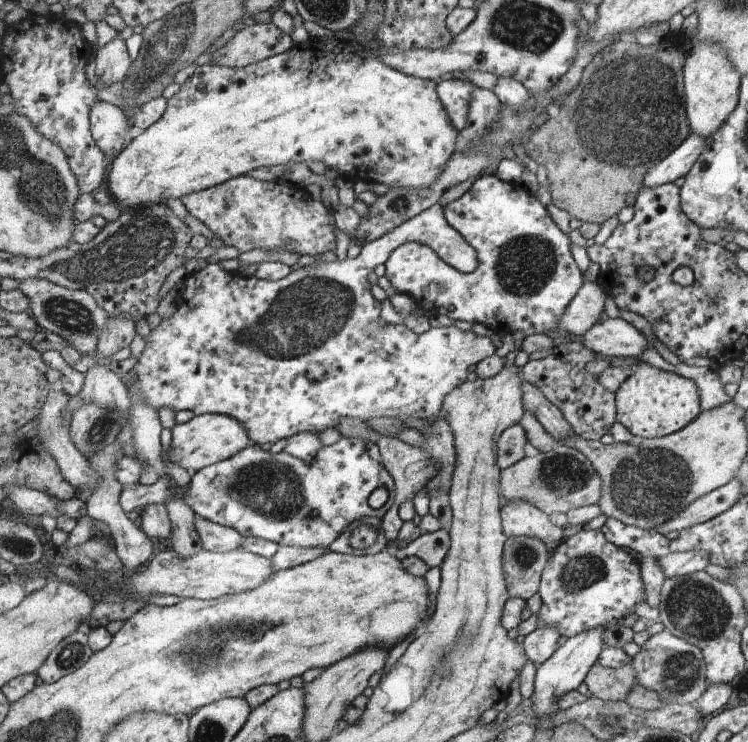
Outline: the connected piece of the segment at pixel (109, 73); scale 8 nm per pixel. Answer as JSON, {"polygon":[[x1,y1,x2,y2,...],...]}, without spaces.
{"polygon":[[119,38,110,41,95,53,96,76,105,85,122,82,131,69,131,58,127,44]]}

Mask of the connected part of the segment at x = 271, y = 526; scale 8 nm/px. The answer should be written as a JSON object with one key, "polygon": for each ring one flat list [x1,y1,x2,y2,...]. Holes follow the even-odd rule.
{"polygon":[[342,437,336,444,324,446,319,450,319,453,315,456,313,460,305,462,303,460,294,458,291,455,287,455,284,450,278,454,271,455,268,451,261,450,257,444,252,444,246,450,243,450,240,454,237,454,234,458,219,462,218,464,206,467,201,471,195,472,191,475,191,480,186,488,182,490,178,487,173,479,170,479,168,476,161,478,156,484,151,486,141,486,141,484,133,485,126,487,122,492,120,497,120,506,123,508,123,511,129,515,135,510,141,510,142,508,147,507,148,505,153,504,163,504,165,505,168,501,171,501,175,497,182,499,188,506,193,508,193,511,203,519,206,519,210,522,215,522,225,527,230,527,238,531,244,538,245,537,254,537,259,539,264,539,267,541,274,541,279,546,291,546,291,547,306,547,306,548,318,548,322,547,323,549,330,549,330,547,347,531,349,531,353,526,357,525,359,520,363,519,365,516,368,518,377,518,383,519,388,514,388,508,391,506,390,502,394,502,396,498,396,483,394,482,393,476,387,471,387,468,383,463,373,460,369,456,369,448,367,448,368,441,363,440,363,438,344,438],[385,487,389,493,390,502,385,506,381,507,378,510,373,510,369,506,369,496,377,490,377,488]]}

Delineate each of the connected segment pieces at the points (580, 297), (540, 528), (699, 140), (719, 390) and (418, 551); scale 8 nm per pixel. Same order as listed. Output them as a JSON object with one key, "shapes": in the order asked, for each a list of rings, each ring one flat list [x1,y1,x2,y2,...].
{"shapes":[[[599,281,585,282,560,319,560,330,585,335,605,317,605,296,607,293]],[[525,500,508,502,502,510,502,527,508,537,539,538,542,542,563,542,563,529,542,509]],[[692,133,679,148,662,162,650,169,644,177,644,187,652,188,675,182,694,169,697,160,704,152,705,139]],[[680,361,675,368,677,375,692,379,699,386,702,412,720,408,730,402,731,399,725,395,725,390,723,390,724,384,720,380,718,369,693,367]],[[440,529,433,533,420,535,408,546,399,548,396,554,397,559,403,560,411,556,420,557,429,567,440,567,444,564,447,554,452,546,450,532]]]}

